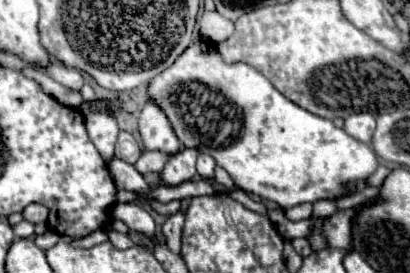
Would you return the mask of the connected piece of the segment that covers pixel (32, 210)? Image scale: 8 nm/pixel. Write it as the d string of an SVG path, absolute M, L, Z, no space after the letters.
M30 204L22 210L22 216L24 220L32 222L32 224L38 224L38 222L46 222L48 218L48 208L44 208L42 204Z

